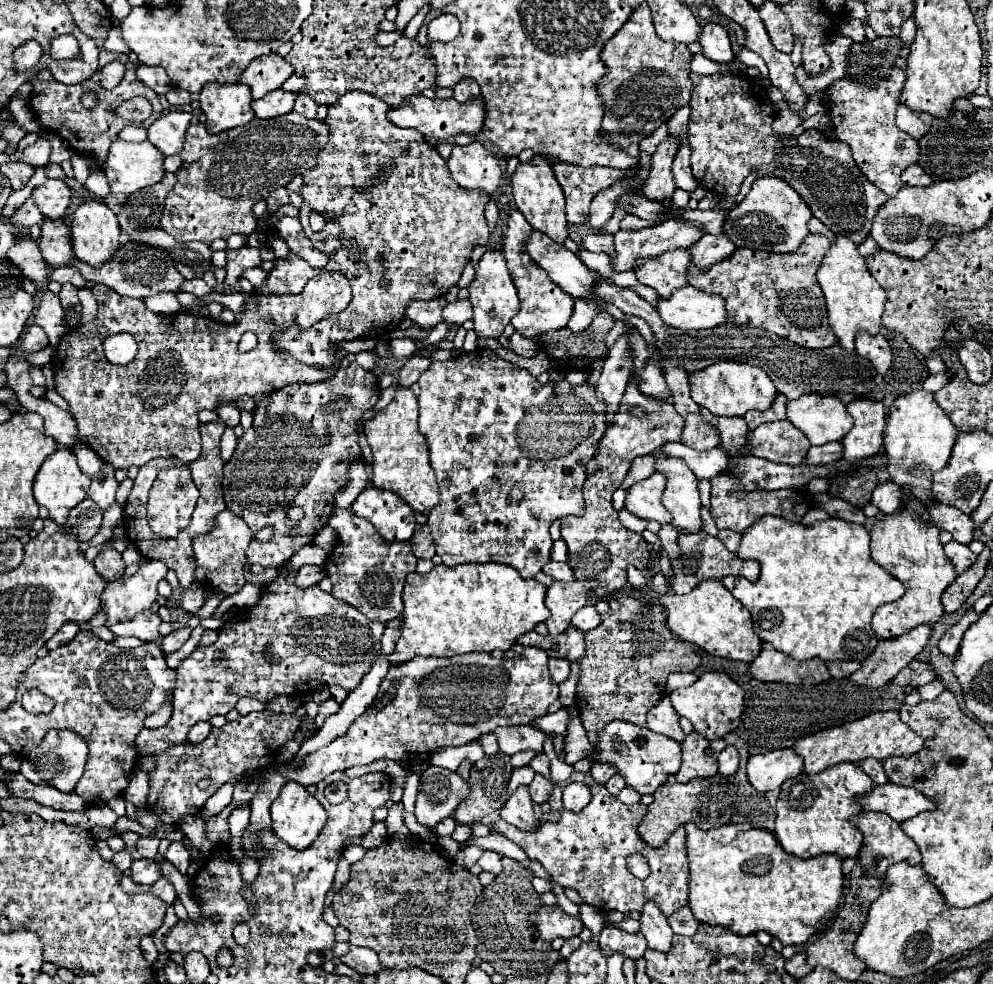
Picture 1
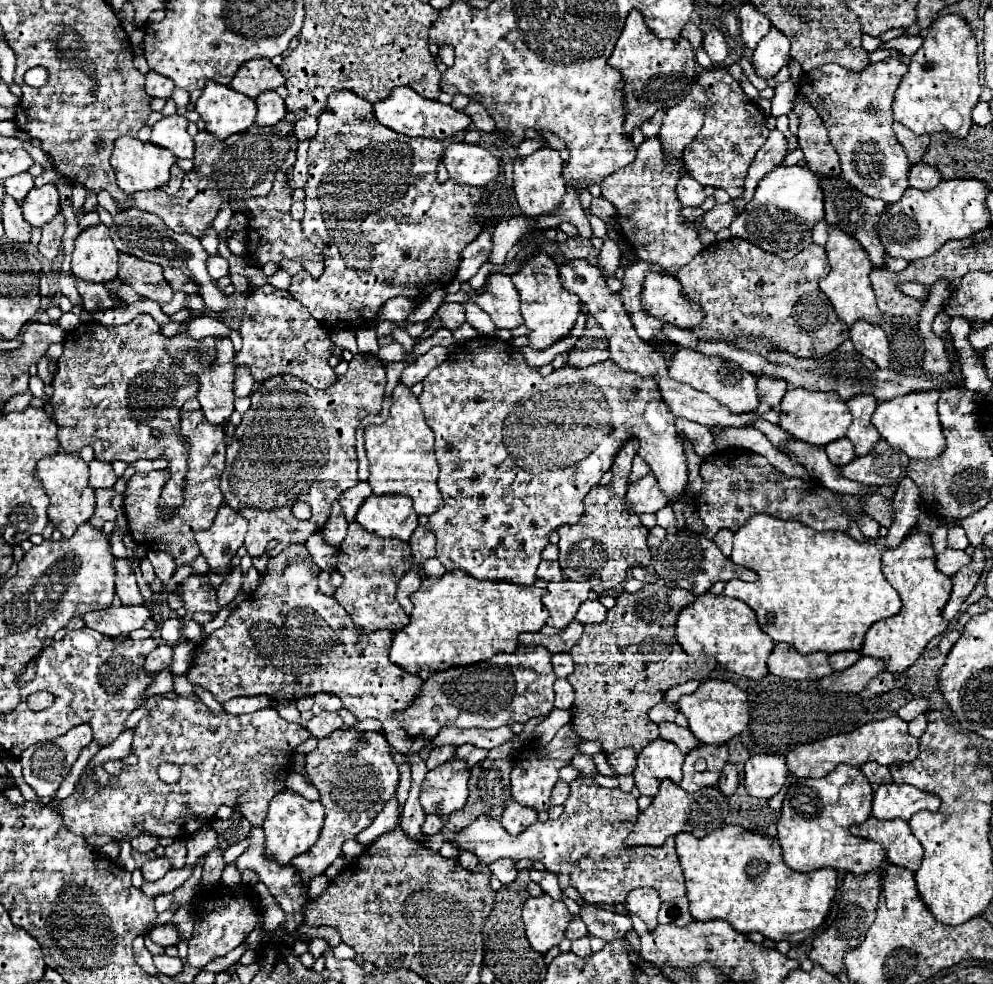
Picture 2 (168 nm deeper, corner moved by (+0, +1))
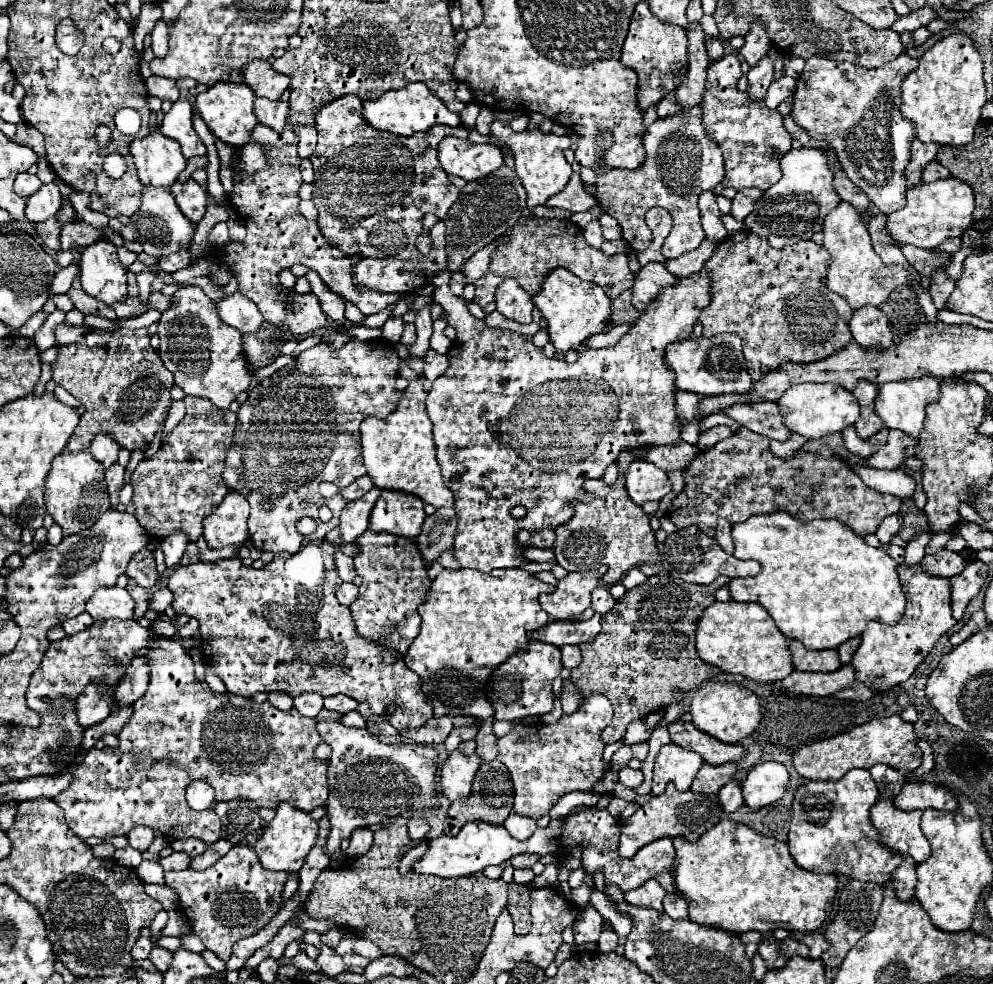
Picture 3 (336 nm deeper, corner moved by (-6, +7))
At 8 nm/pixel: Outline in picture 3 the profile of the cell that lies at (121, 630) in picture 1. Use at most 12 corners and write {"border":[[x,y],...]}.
{"border":[[125,588],[97,590],[87,602],[95,622],[129,620],[135,600]]}

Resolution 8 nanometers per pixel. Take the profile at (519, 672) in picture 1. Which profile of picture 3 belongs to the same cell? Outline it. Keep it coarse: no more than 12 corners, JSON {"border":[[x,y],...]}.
{"border":[[529,642],[489,676],[495,720],[553,710],[561,652]]}

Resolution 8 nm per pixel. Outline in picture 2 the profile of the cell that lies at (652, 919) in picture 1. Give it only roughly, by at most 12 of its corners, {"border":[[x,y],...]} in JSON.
{"border":[[653,888],[627,894],[625,908],[653,930],[661,900]]}

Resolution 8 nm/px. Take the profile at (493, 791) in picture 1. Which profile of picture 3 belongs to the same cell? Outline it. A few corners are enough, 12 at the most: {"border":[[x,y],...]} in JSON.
{"border":[[483,762],[469,798],[453,802],[445,834],[471,820],[503,824],[513,810],[505,764]]}

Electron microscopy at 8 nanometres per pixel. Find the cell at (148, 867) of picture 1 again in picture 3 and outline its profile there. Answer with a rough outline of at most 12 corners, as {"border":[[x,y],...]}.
{"border":[[173,852],[159,858],[163,870],[189,868],[189,854]]}

